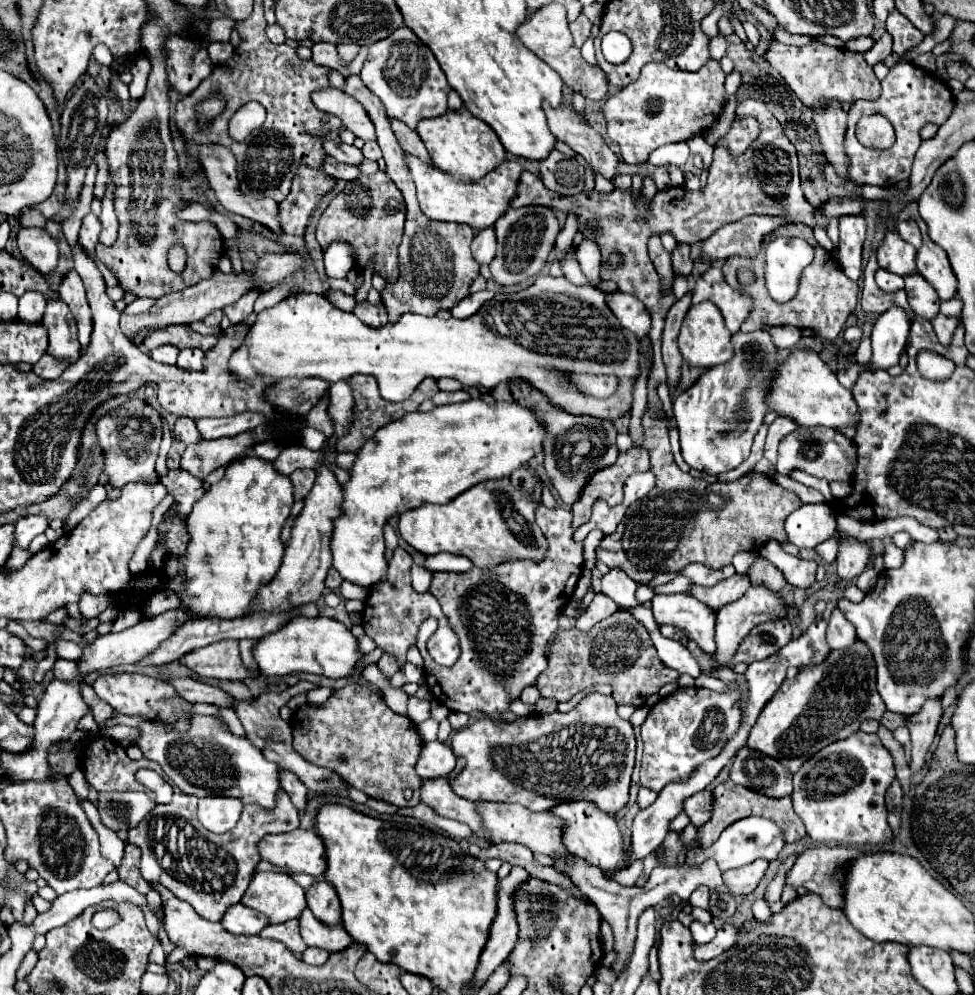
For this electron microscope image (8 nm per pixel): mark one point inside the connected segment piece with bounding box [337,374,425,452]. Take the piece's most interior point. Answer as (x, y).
(371, 412)

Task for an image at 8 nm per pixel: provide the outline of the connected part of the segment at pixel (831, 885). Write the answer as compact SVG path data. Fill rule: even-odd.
M837 846L837 848L809 848L795 860L787 872L785 882L791 888L805 886L823 898L827 906L841 908L841 868L849 858L855 858L859 850Z

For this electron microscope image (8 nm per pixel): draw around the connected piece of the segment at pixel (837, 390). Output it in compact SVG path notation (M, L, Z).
M793 352L789 360L779 366L773 384L775 386L771 386L771 398L767 402L769 410L779 412L779 416L791 416L801 426L859 426L861 412L855 398L839 384L835 372L823 360L819 360L815 352Z

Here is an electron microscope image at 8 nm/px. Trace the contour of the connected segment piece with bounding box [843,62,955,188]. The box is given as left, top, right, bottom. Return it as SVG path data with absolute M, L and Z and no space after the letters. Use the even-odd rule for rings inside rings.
M901 62L891 66L889 74L885 80L881 80L881 96L877 100L857 100L851 104L847 112L847 132L845 132L845 152L849 156L849 182L863 186L895 186L901 180L909 180L911 176L911 166L915 160L915 152L921 144L921 128L925 124L937 124L941 126L953 112L955 108L955 98L951 88L937 76L931 76L933 72L921 70L919 66L911 62ZM881 114L885 116L897 134L897 140L891 148L887 150L875 150L875 148L865 148L857 136L855 136L855 126L859 118L863 116L875 116Z

